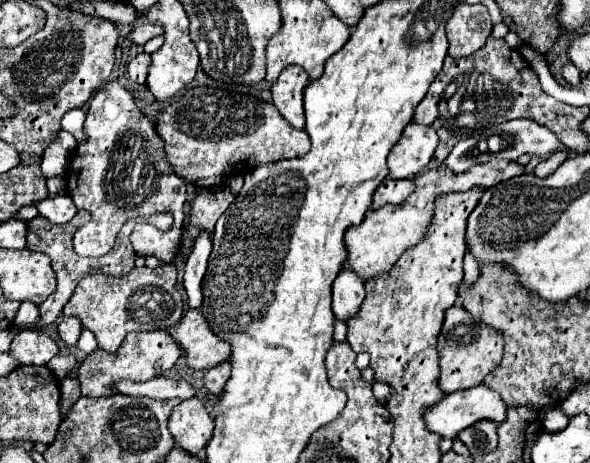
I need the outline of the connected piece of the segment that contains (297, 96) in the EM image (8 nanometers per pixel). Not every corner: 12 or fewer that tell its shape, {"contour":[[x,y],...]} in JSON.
{"contour":[[286,67],[272,85],[274,107],[304,129],[302,97],[308,75]]}

